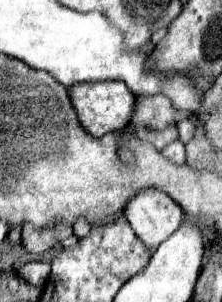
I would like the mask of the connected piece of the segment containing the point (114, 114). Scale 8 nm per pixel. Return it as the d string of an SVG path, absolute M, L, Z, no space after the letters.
M108 80L108 82L96 82L96 84L78 84L78 86L70 86L68 94L70 94L70 102L76 110L80 126L94 138L98 138L106 132L120 132L132 120L136 98L126 88L124 82Z

